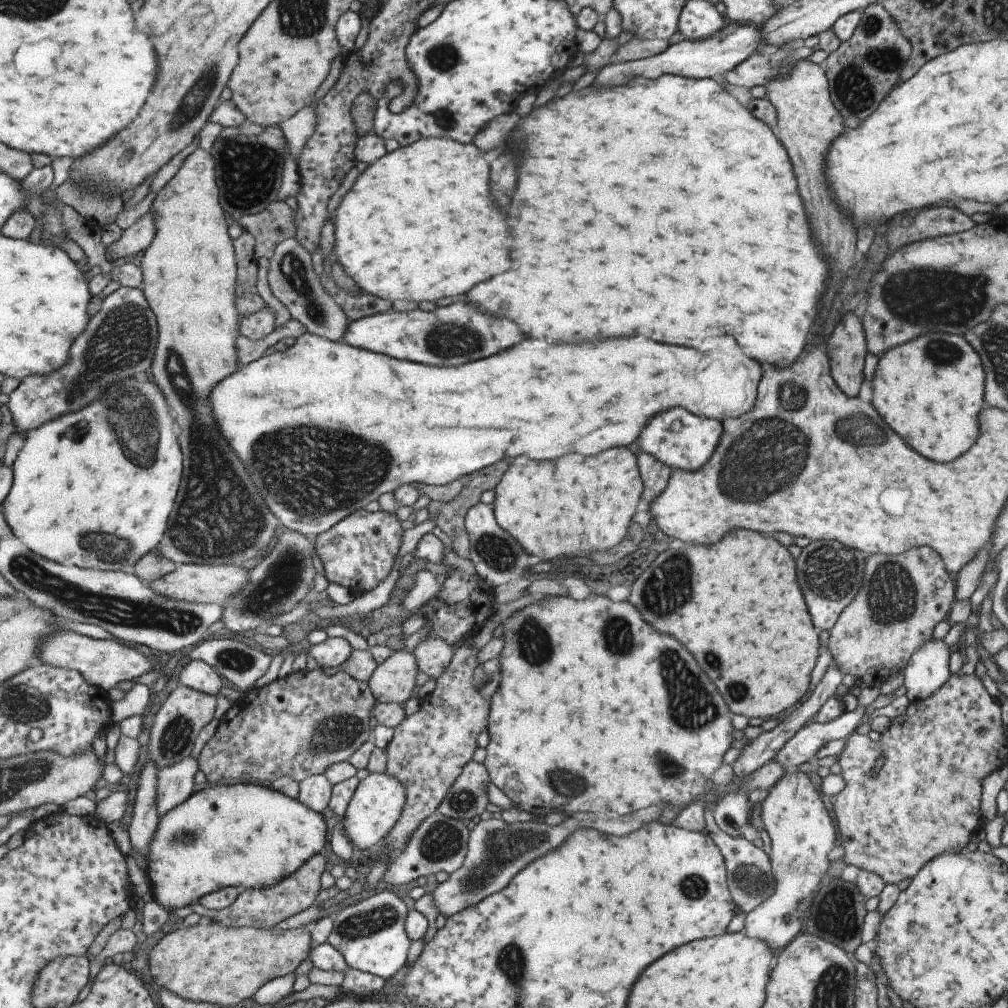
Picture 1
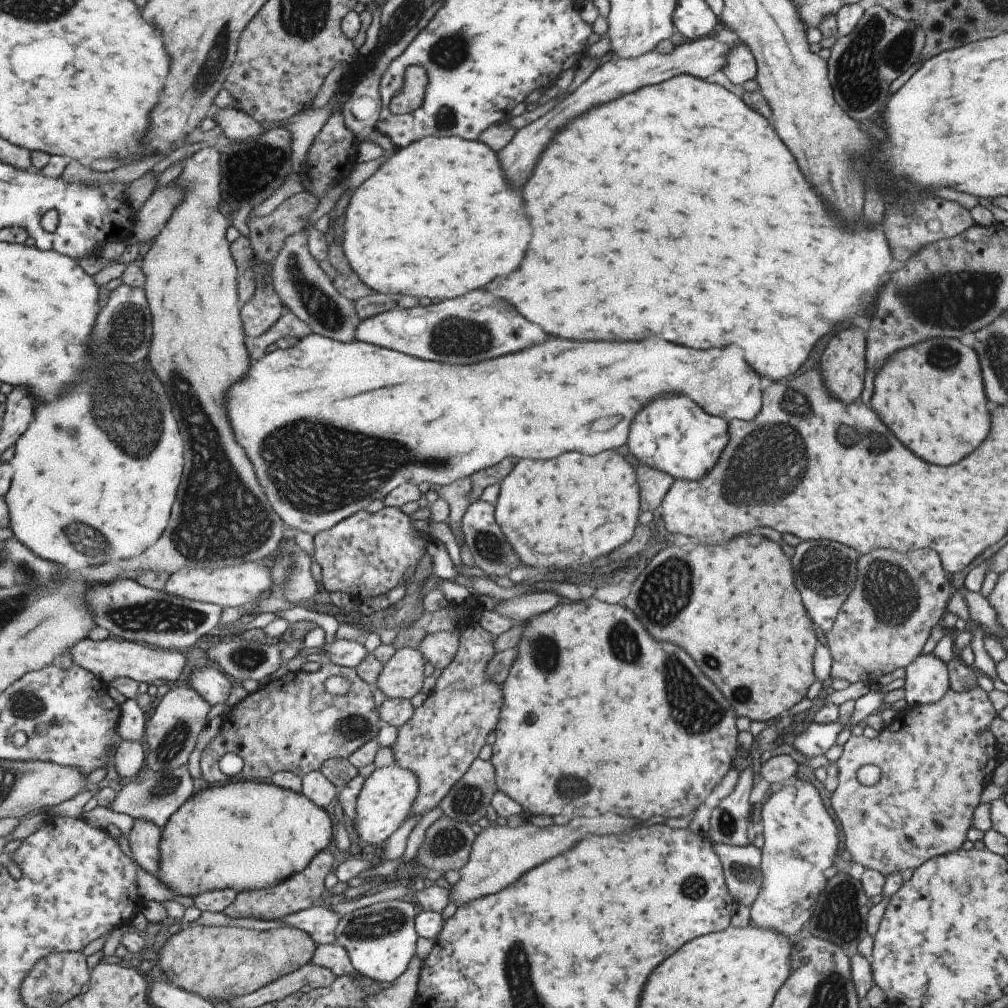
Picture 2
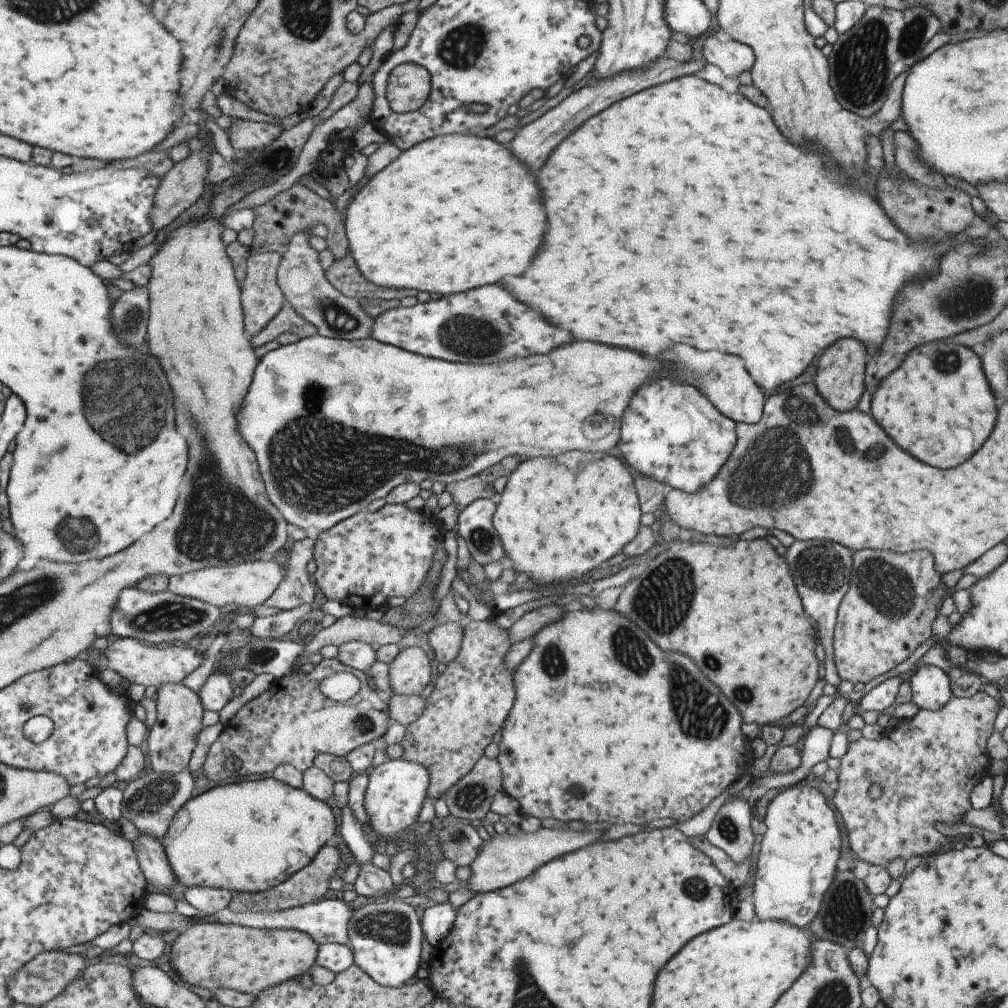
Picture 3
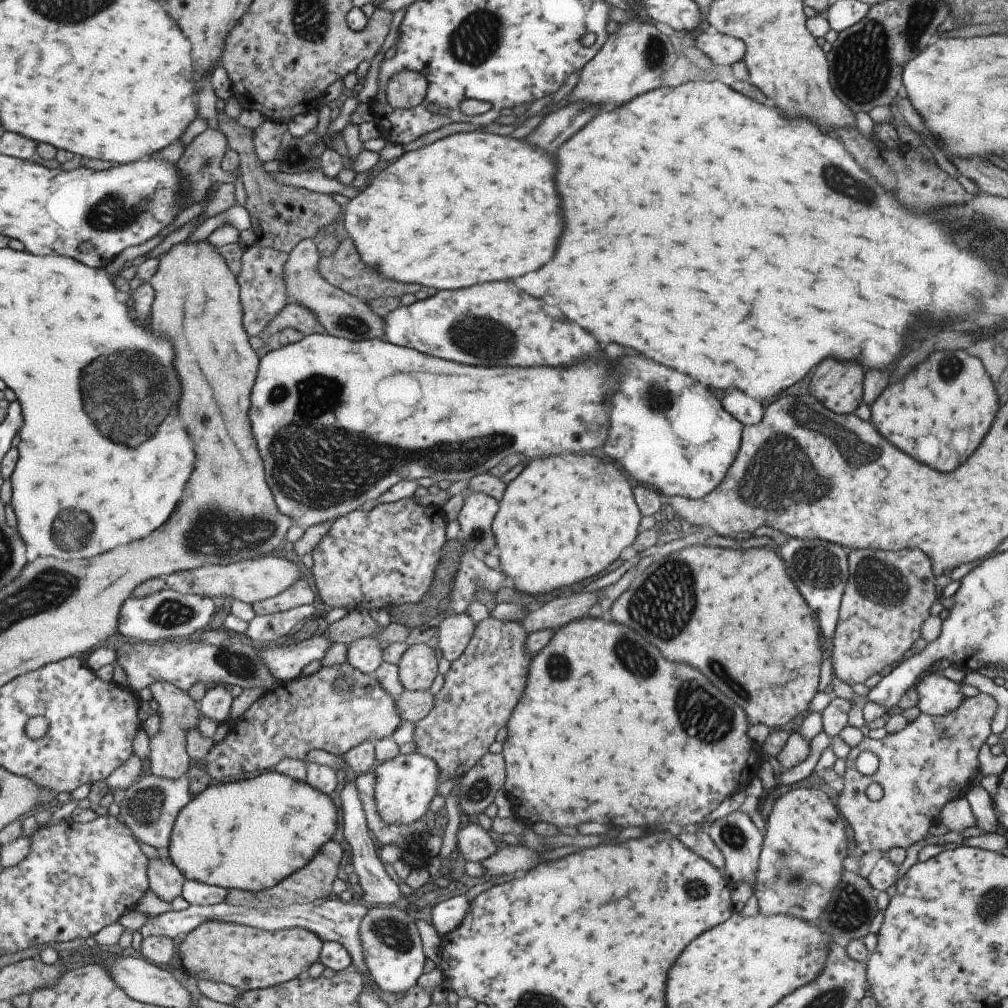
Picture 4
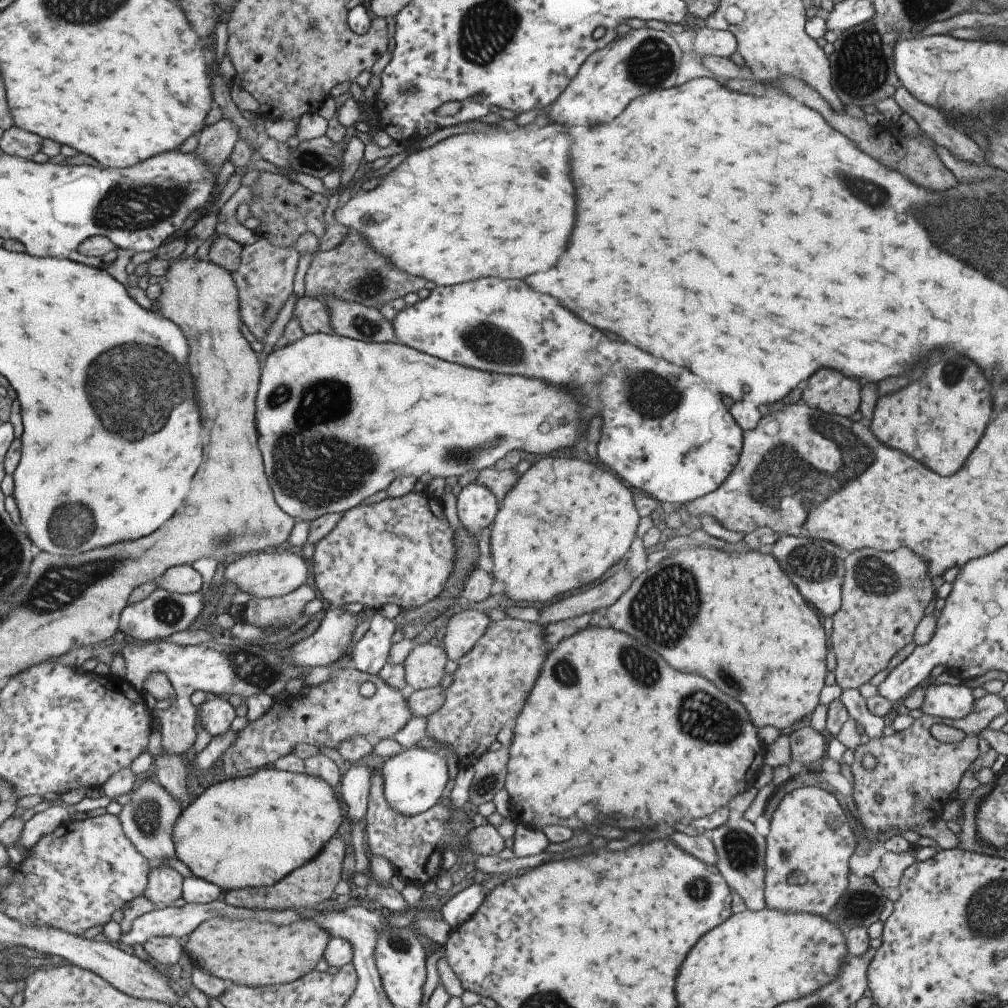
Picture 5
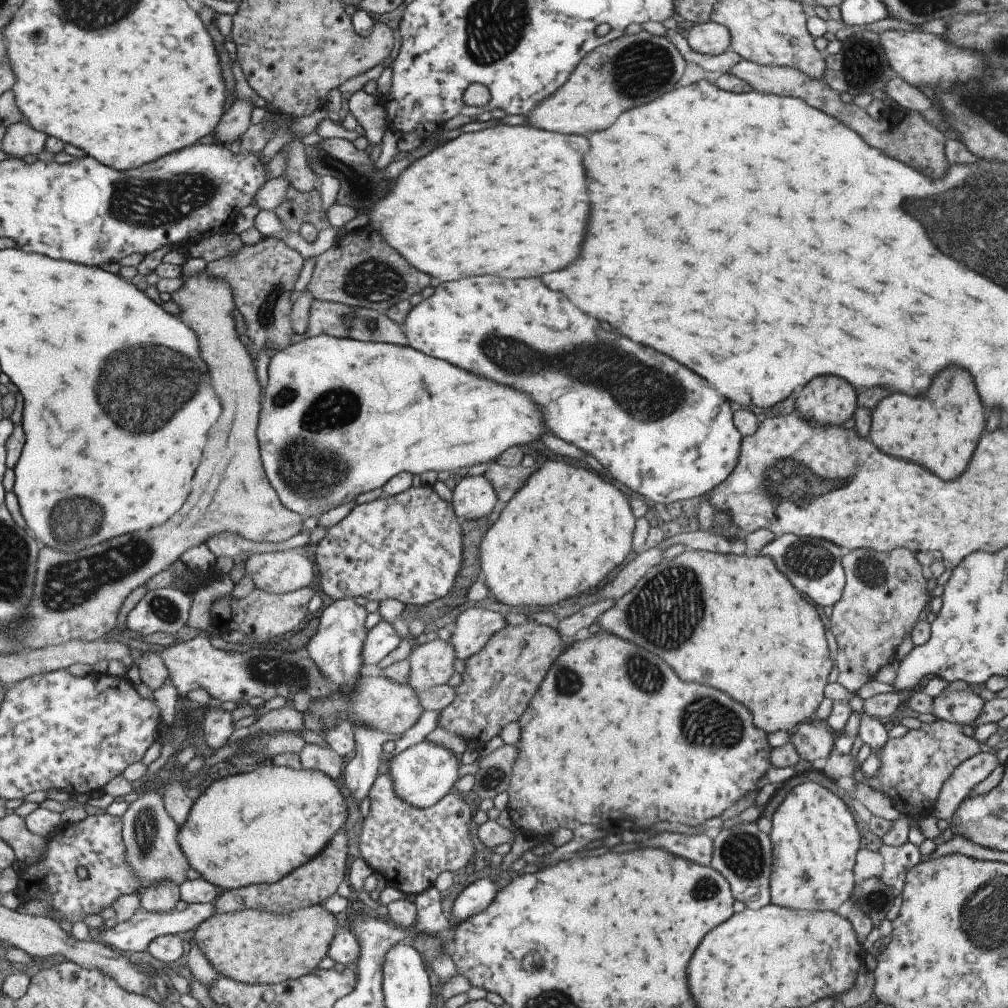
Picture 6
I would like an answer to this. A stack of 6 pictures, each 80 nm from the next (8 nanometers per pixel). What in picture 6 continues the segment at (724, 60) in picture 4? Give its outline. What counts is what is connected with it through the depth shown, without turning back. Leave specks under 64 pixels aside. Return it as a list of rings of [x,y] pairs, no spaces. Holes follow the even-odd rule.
[[[711,21],[693,25],[688,30],[686,41],[691,50],[711,56],[730,48],[730,34],[727,28]]]

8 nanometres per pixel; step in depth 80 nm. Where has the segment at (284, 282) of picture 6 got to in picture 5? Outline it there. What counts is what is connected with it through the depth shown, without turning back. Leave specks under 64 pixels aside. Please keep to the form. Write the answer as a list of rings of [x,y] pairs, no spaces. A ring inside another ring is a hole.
[[[259,238],[240,250],[240,263],[230,275],[238,292],[241,322],[247,326],[247,330],[256,337],[256,340],[263,336],[263,331],[270,327],[277,312],[292,294],[291,286],[298,258],[299,253],[294,247],[274,247]]]

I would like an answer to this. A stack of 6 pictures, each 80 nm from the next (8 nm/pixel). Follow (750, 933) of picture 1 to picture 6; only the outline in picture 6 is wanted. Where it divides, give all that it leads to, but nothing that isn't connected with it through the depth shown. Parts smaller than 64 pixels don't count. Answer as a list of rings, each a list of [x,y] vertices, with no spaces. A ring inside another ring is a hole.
[[[799,784],[786,794],[773,812],[771,829],[767,836],[771,845],[769,903],[801,911],[842,911],[854,891],[852,868],[859,850],[859,834],[851,814],[841,799],[819,784]]]

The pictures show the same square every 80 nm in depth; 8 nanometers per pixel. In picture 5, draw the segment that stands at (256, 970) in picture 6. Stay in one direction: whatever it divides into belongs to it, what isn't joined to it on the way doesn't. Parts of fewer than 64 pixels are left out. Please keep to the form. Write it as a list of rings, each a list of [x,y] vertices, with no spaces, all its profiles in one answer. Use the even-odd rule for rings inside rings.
[[[217,917],[203,921],[192,930],[182,950],[208,975],[239,986],[268,987],[297,980],[311,972],[322,959],[329,939],[330,936],[312,921],[277,926],[253,919]]]

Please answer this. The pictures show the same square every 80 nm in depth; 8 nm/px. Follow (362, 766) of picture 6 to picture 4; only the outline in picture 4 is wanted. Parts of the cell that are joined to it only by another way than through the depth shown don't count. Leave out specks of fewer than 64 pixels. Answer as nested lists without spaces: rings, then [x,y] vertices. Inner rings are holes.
[[[349,774],[346,784],[341,790],[339,806],[341,806],[341,822],[343,822],[343,838],[351,848],[351,860],[354,873],[358,878],[358,885],[362,892],[362,899],[367,904],[377,905],[393,905],[399,899],[399,888],[393,880],[385,873],[378,857],[375,855],[375,846],[373,840],[369,838],[368,828],[366,827],[366,818],[354,787],[354,775]]]

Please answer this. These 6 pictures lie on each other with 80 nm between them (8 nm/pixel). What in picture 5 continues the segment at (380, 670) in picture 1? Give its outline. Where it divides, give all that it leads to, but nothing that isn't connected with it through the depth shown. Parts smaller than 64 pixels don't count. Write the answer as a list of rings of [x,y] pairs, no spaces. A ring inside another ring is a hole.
[[[429,642],[413,644],[402,662],[409,691],[437,686],[447,659],[442,648],[433,646]]]

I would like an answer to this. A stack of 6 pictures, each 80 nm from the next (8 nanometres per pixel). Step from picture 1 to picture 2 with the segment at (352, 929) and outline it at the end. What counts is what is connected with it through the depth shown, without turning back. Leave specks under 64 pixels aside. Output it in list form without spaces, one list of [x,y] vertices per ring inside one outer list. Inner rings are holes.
[[[399,899],[381,900],[339,917],[334,930],[334,942],[342,946],[349,962],[360,975],[373,981],[390,982],[407,968],[415,955],[414,906]]]

